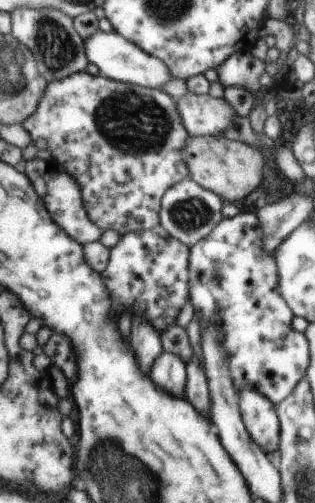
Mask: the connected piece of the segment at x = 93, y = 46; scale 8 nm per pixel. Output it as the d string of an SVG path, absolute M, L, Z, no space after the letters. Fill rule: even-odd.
M100 29L84 40L84 51L90 63L98 67L100 74L108 79L118 80L127 84L136 84L147 88L162 89L163 85L172 79L172 73L164 61L142 51L131 41L124 39L115 30L105 33Z

